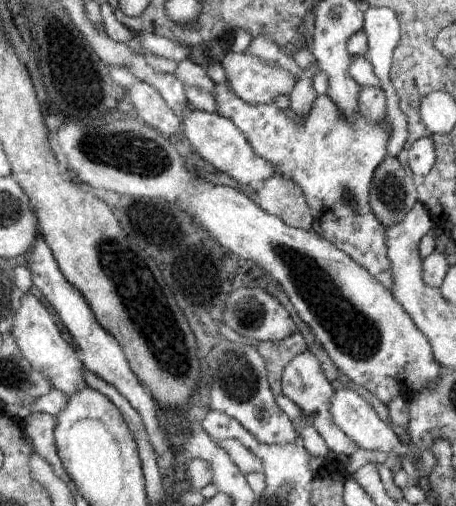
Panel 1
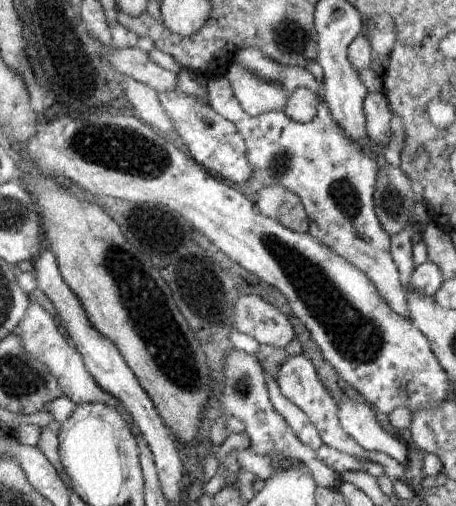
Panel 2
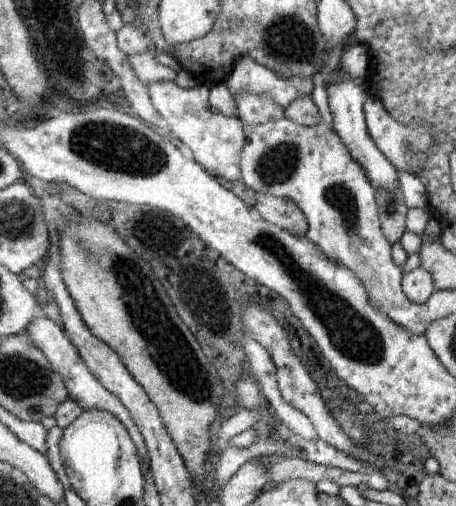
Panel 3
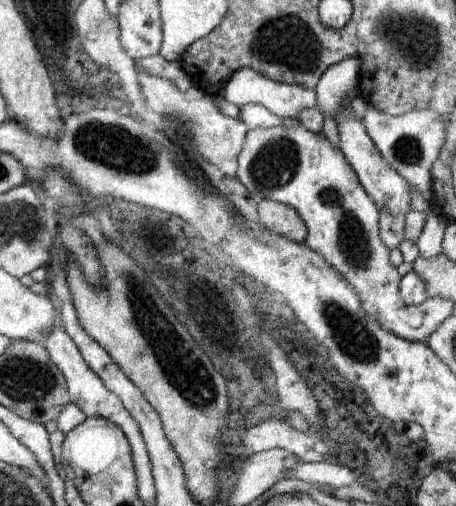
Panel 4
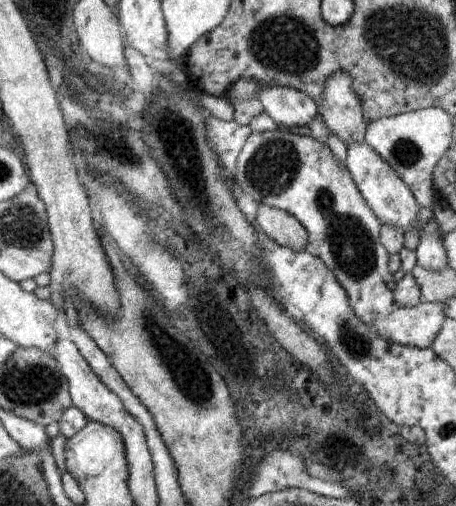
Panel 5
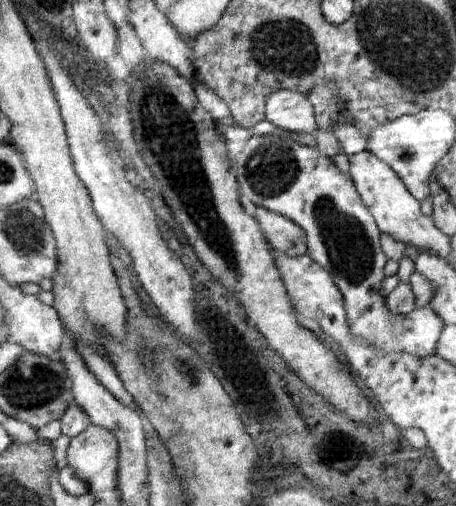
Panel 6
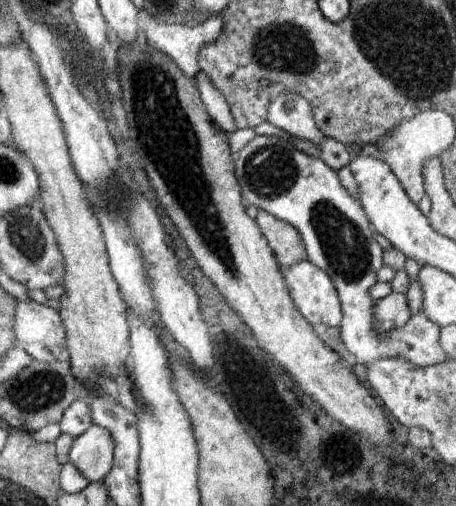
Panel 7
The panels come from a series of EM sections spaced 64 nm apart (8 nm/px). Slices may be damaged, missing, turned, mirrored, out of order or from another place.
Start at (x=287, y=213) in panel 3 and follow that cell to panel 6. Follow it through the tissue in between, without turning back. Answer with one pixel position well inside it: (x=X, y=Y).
(x=283, y=234)

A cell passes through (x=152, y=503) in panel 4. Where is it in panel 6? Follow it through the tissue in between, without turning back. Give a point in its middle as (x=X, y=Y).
(x=104, y=410)

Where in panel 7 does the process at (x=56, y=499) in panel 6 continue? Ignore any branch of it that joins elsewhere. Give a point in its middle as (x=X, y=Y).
(x=93, y=502)

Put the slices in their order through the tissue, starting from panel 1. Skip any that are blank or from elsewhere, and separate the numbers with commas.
1, 2, 3, 4, 5, 6, 7

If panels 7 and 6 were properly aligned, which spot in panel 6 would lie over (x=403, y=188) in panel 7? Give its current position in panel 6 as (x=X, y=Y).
(x=403, y=188)

